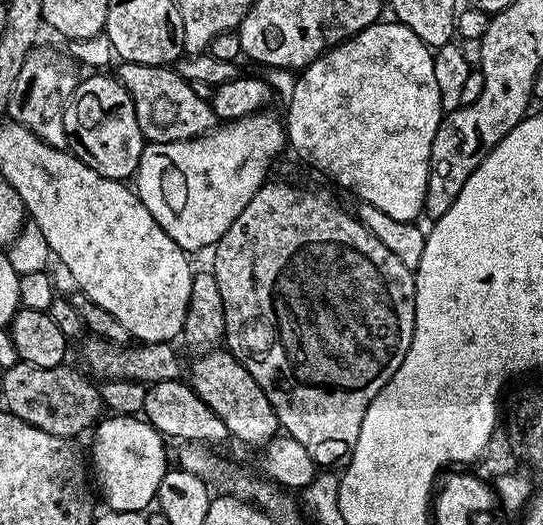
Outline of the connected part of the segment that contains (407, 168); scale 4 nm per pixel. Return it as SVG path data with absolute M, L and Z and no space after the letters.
M379 20L364 28L353 38L321 54L311 66L305 67L297 75L298 83L290 94L290 107L284 113L286 140L289 149L295 150L310 166L315 166L322 174L327 174L338 186L351 190L358 197L359 203L367 202L372 208L380 208L380 212L393 216L395 220L412 222L423 217L426 209L426 189L428 188L428 172L430 171L430 157L432 156L432 140L436 140L438 125L442 123L444 113L441 108L440 90L437 88L435 69L433 68L434 55L430 47L421 42L420 37L397 20Z

